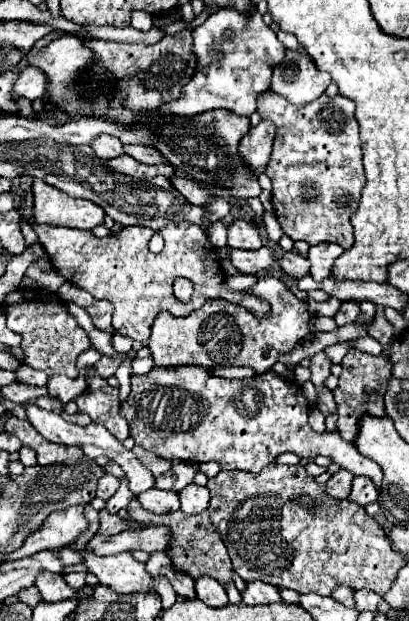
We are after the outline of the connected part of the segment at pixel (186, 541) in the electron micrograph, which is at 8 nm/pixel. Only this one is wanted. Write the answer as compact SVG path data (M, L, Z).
M133 499L129 505L127 505L127 511L129 511L129 519L143 527L143 525L167 525L171 529L171 535L173 535L173 541L167 549L167 555L171 557L173 565L191 575L193 579L199 579L203 575L209 575L209 577L215 577L221 585L223 583L229 583L231 581L231 559L227 555L227 547L223 543L223 539L219 537L217 529L213 527L211 519L209 519L209 513L203 511L199 515L185 515L183 511L173 511L173 513L163 513L163 515L153 515L153 513L147 513L137 499Z

